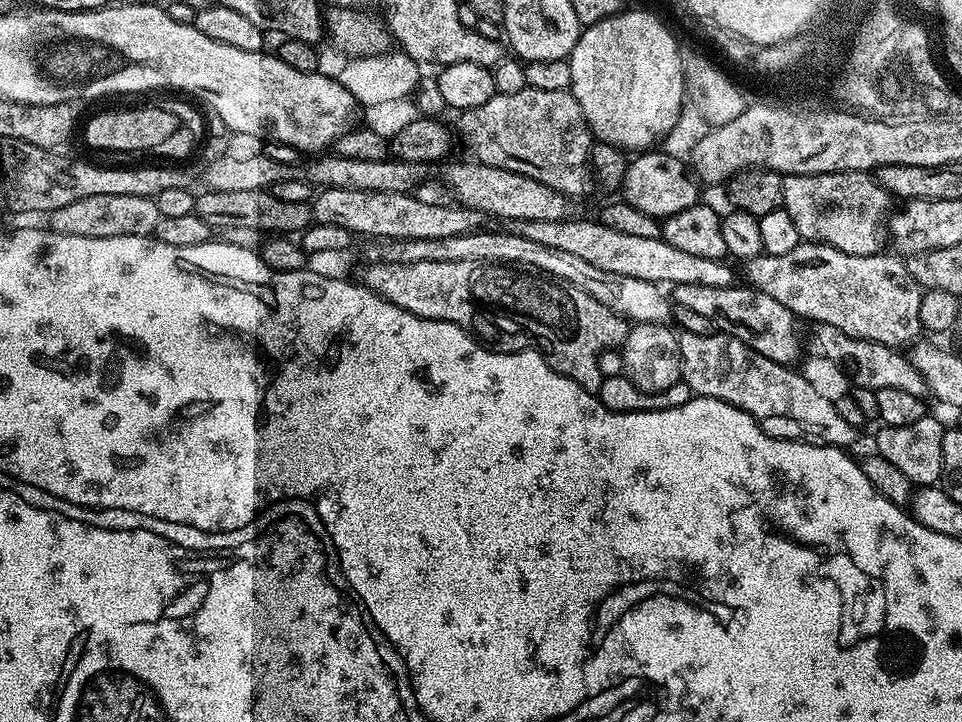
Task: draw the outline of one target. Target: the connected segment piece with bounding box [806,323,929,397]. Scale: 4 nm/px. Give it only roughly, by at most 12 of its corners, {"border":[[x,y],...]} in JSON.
{"border":[[813,323],[806,348],[857,388],[927,397],[903,351]]}

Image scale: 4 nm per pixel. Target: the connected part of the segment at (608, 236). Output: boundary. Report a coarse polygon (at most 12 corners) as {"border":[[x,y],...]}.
{"border":[[599,219],[505,220],[530,238],[651,284],[733,286],[724,260]]}

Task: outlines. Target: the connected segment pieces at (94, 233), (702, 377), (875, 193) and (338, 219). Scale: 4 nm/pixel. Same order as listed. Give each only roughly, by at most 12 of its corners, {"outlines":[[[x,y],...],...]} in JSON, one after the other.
{"outlines":[[[93,194],[47,213],[74,238],[152,236],[151,196]],[[733,336],[678,337],[693,394],[811,443],[851,449],[858,429],[795,367]],[[866,172],[784,176],[801,241],[881,251],[890,195]],[[325,188],[313,221],[419,242],[481,227],[481,213],[414,194]]]}

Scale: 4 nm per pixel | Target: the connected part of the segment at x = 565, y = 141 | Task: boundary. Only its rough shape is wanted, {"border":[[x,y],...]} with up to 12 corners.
{"border":[[526,87],[454,123],[479,163],[574,198],[594,137],[572,91]]}

